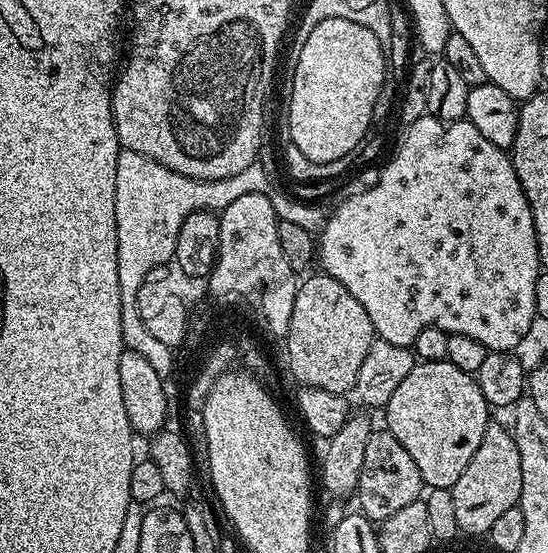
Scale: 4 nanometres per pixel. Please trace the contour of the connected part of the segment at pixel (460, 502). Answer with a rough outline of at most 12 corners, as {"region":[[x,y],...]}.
{"region":[[491,422],[450,488],[456,525],[489,536],[522,498],[520,449]]}

